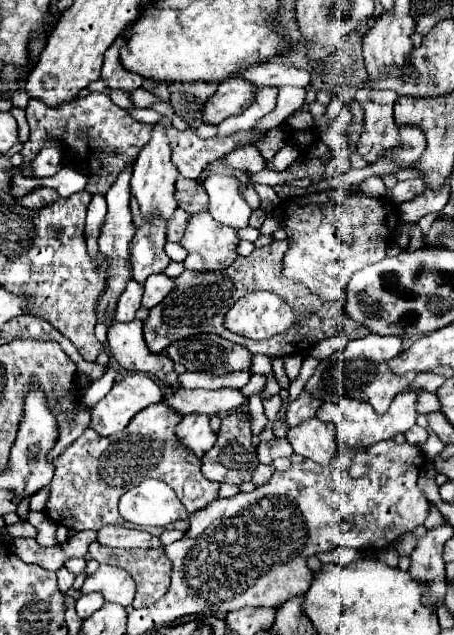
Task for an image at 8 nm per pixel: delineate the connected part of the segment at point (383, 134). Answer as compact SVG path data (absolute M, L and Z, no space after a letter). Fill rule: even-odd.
M357 90L355 100L363 108L363 132L357 142L357 152L369 162L375 164L381 154L391 154L399 166L415 166L425 152L425 134L417 126L399 126L393 118L393 104L397 100L397 92L393 90Z

